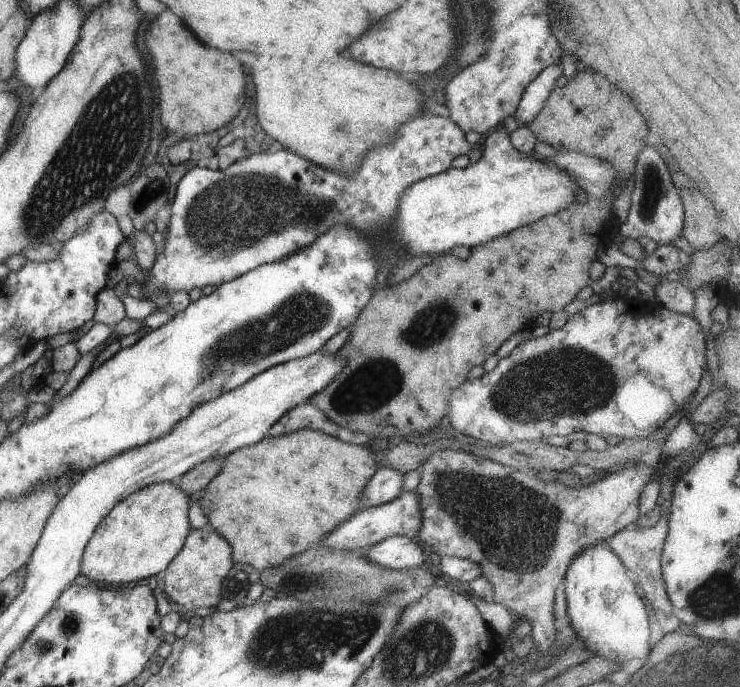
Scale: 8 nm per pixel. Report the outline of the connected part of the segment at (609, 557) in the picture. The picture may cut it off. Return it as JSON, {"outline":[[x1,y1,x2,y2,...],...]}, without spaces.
{"outline":[[606,542,580,552,568,566,563,581,571,627,594,655,622,663,632,658,645,659,650,654,648,640,653,628,646,601,634,577]]}

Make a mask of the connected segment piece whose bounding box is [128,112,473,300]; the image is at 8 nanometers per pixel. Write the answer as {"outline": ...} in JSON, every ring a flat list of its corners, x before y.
{"outline":[[424,112,420,116,415,116,410,122,406,122,404,126,398,128,396,132,396,138,390,142,390,144,384,144,384,146,374,146,372,150,366,152,360,168,354,172,354,174,340,174,336,170,328,170,323,166,314,164,307,158,298,156,295,152,288,150,284,147,284,150,278,152,261,152,254,155,250,154,248,157,239,160,236,164,228,166,225,170,212,170,208,167,194,167,192,170,188,170,184,174,184,178,180,180,175,195,173,196,170,204,172,209,171,218,167,228,167,238,165,242,164,251,157,254,155,258,154,266,148,271,149,277,144,282,144,286,140,286,138,282,130,282,128,284,128,292,130,296,138,298,139,300,152,299,154,294,162,291,164,294,171,296,175,292,184,291,189,293,192,289,201,289,204,286,222,286,224,282,230,282,242,274,246,274,248,270,264,264,264,262,274,262,274,260,280,260,284,258,286,254,294,252,296,248,302,248,304,244,310,244,314,240,314,236,320,236,320,232,324,232,326,228,330,228,330,224,346,224,346,226,352,226,364,234,370,234,370,236,378,236,384,228,390,226,389,222,394,220,396,212,398,212,398,202,400,202,400,196,402,192,412,186,414,182,420,182,425,178,430,178,435,174,440,174,445,170,452,167,452,160,458,155,469,154,472,151,473,144,466,141,465,132,454,122,450,117,442,117,433,115,432,113]]}

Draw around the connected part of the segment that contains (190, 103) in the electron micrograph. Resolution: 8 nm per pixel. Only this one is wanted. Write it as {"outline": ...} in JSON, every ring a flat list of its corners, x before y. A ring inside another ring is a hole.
{"outline":[[170,9,160,12,152,24,146,28,148,36,156,36,156,44,148,42,148,46,156,48,156,82,160,92,160,120,168,133,176,133,179,136,194,136,214,132,228,124,238,114,238,110,244,104,244,74,240,70,240,62,228,54,220,52,216,48,204,46,196,36,188,32,188,28,178,20,178,16]]}

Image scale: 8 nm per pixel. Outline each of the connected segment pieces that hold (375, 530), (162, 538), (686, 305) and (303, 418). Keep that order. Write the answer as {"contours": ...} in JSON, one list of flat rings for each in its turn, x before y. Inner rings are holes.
{"contours":[[[418,490,402,493,400,496,380,506,368,507,350,516,346,522,336,526,330,534,326,534,317,546,332,548,332,550,365,549,378,544,391,536,406,535,416,539,422,526,422,510,420,510,420,496]],[[174,481,158,482,144,486,136,492,120,500,110,512,99,522,90,537,81,560,81,573,91,580,107,586,123,586,130,582,138,582,149,576,160,576,165,568,178,556,182,550,188,534,192,530,188,520,190,496,184,494]],[[664,280,654,288,655,302,676,314,691,315,694,312,694,293,682,286,681,281]],[[309,400,285,412,268,430,270,436,286,436,300,429,310,429,337,436,338,424]]]}

